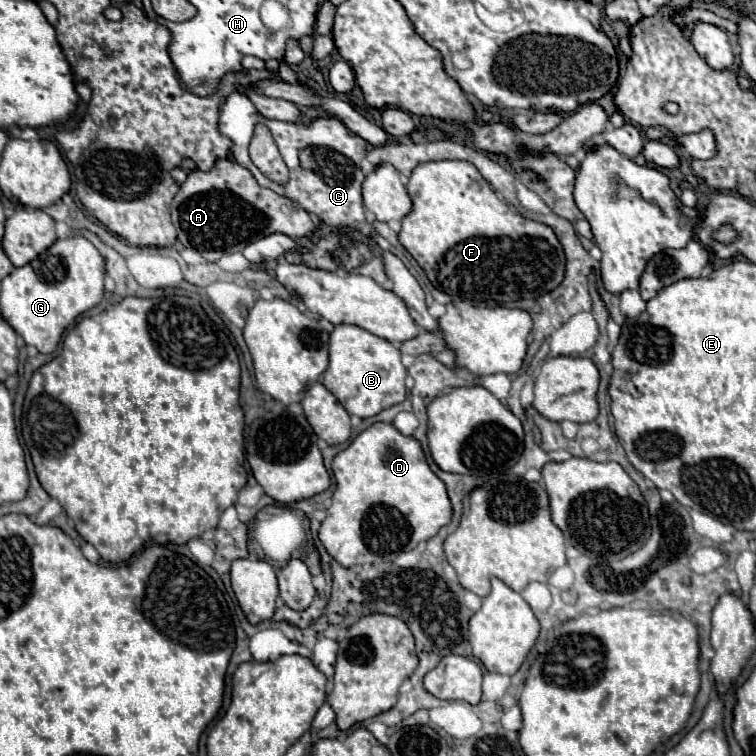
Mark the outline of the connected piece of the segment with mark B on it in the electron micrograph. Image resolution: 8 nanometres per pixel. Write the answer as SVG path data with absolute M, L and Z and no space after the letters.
M339 324L329 336L329 368L323 374L323 386L343 404L349 414L371 418L381 410L405 400L407 370L401 364L399 348L359 326Z

